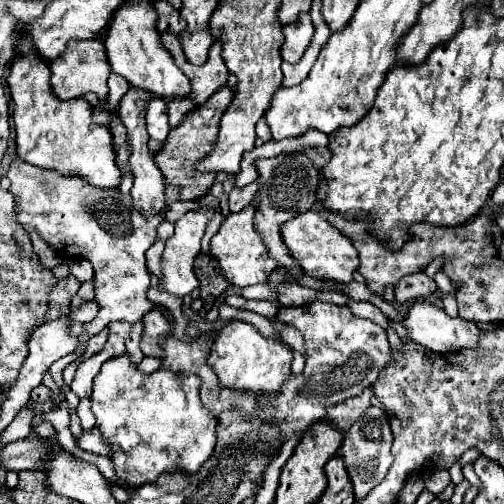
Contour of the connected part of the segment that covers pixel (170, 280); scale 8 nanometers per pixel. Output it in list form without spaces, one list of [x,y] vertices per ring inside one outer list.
[[[207,206],[207,208],[191,210],[175,222],[175,234],[165,242],[165,252],[163,252],[165,292],[175,294],[175,296],[185,296],[185,294],[191,294],[191,290],[199,288],[199,280],[193,272],[193,262],[195,262],[197,254],[201,252],[201,238],[205,234],[205,228],[215,214],[217,214],[217,210],[213,206]]]

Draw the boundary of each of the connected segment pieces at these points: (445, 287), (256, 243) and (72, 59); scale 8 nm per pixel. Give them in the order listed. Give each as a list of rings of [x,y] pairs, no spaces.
[[[439,271],[434,276],[434,281],[437,284],[440,292],[443,295],[447,295],[453,290],[453,283],[451,279],[443,272]]]
[[[247,206],[245,210],[237,212],[237,214],[229,214],[219,232],[213,236],[211,240],[211,254],[219,260],[223,274],[227,276],[227,280],[231,280],[233,286],[251,286],[251,284],[265,284],[269,274],[273,270],[277,270],[277,260],[269,258],[267,246],[263,244],[263,238],[255,232],[255,214],[257,208],[255,206]]]
[[[85,40],[85,42],[69,42],[61,58],[51,62],[51,86],[57,98],[77,98],[93,92],[99,100],[109,96],[107,78],[109,78],[109,60],[105,58],[105,50],[101,46],[101,40]]]

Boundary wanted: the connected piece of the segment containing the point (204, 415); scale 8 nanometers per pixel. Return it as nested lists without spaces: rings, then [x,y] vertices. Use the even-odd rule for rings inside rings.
[[[125,352],[107,360],[101,372],[93,380],[93,414],[97,418],[97,428],[113,444],[113,464],[121,480],[131,486],[143,486],[145,482],[155,482],[161,472],[197,472],[201,464],[215,450],[215,414],[205,410],[199,398],[201,378],[195,374],[177,376],[169,370],[157,370],[153,374],[143,374],[137,364],[133,364],[131,354]]]

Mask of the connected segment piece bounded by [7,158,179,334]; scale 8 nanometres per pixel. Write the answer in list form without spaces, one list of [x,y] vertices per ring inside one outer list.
[[[15,158],[7,170],[11,180],[11,192],[15,196],[17,220],[37,228],[39,236],[65,258],[87,258],[95,268],[95,294],[99,314],[93,322],[85,324],[85,332],[99,334],[109,322],[123,320],[129,324],[141,322],[141,318],[155,308],[147,300],[151,284],[149,270],[145,266],[145,252],[157,240],[157,226],[165,220],[167,208],[179,202],[179,186],[165,186],[165,210],[157,214],[145,214],[133,206],[133,198],[121,194],[121,190],[105,190],[89,186],[75,174],[63,176],[55,170],[41,170]]]

